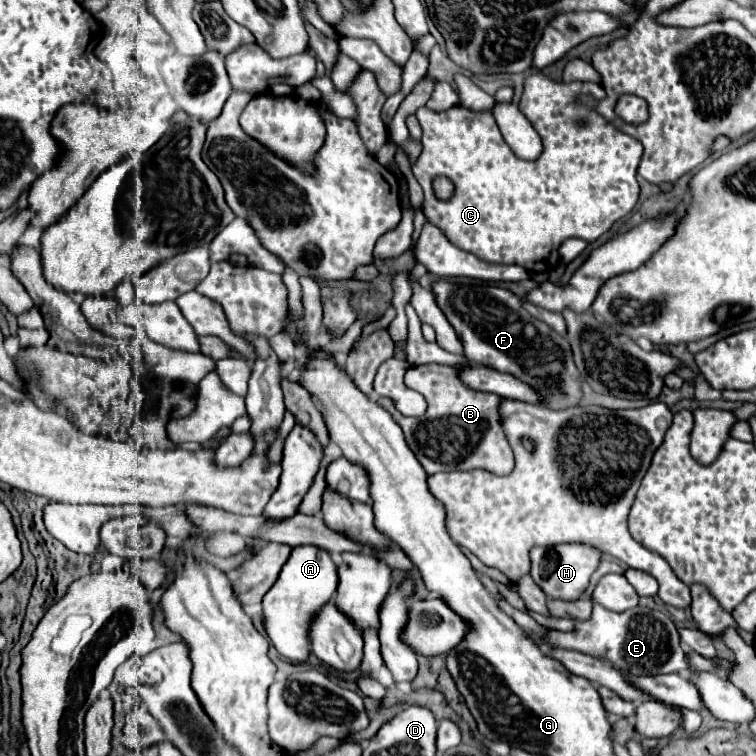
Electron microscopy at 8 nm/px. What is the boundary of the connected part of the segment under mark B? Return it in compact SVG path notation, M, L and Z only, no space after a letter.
M434 363L410 367L406 372L406 385L424 395L428 403L424 417L404 417L394 409L388 397L380 397L376 403L384 407L402 427L408 447L428 475L438 471L466 471L478 467L496 475L508 475L514 469L514 455L500 427L498 395L474 391L456 377L454 367Z

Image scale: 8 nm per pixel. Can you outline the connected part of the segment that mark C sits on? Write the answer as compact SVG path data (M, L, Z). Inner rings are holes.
M532 73L526 77L524 81L524 93L522 93L522 99L520 99L520 109L524 109L524 115L526 119L534 125L534 129L540 133L542 137L542 143L544 143L544 151L542 155L536 159L536 161L524 161L524 159L518 159L512 149L508 147L506 142L492 117L492 113L488 111L472 111L472 109L466 109L462 105L454 105L452 109L448 111L432 111L428 107L422 107L420 111L416 111L416 117L420 121L420 127L422 127L422 153L420 157L416 159L416 163L412 165L412 173L414 177L418 179L418 183L422 185L424 189L424 201L422 201L422 211L424 215L428 217L428 221L432 221L438 229L444 231L444 235L448 237L448 241L452 241L452 245L476 255L478 259L486 261L486 263L500 263L500 265L506 265L506 263L512 263L512 265L522 265L526 267L530 273L540 273L540 271L548 271L556 265L558 261L558 247L564 239L568 237L582 237L586 241L594 241L598 239L604 231L608 231L616 219L624 217L626 213L630 213L638 201L638 193L640 193L640 185L636 181L636 169L640 165L640 159L642 159L642 145L632 139L630 135L624 135L620 131L616 131L614 125L610 125L606 119L602 119L598 113L590 111L590 109L584 109L582 105L576 103L576 95L578 93L590 93L592 97L596 99L602 99L604 97L604 89L600 83L590 83L590 81L572 81L572 83L564 83L564 81L554 81L552 77L544 75L544 73ZM436 177L448 177L452 183L454 183L454 195L450 199L440 199L436 197L436 191L434 191L434 179Z

